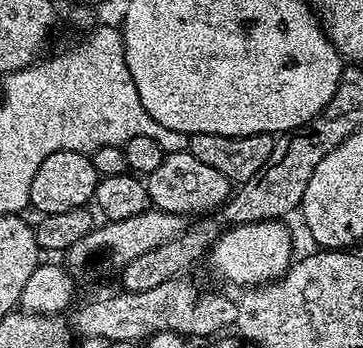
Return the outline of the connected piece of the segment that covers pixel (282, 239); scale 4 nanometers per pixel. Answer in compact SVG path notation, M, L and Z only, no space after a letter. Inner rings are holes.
M283 219L264 220L251 224L251 230L241 230L232 226L221 231L210 253L213 270L236 284L244 284L240 286L255 286L278 279L294 263L292 232L284 224L287 223ZM260 231L264 231L261 236L252 233Z

